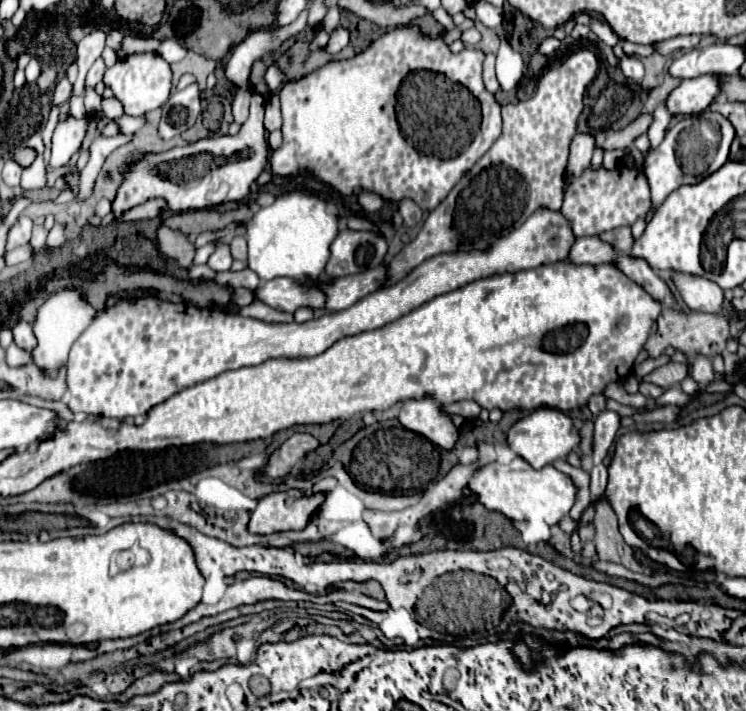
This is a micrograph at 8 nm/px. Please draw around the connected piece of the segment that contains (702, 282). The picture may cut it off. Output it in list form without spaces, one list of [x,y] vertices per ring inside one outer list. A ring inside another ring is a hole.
[[[671,271],[671,279],[681,293],[681,299],[691,311],[705,311],[705,313],[715,313],[721,311],[725,305],[723,291],[717,283],[697,277],[697,275],[687,275],[681,271]]]

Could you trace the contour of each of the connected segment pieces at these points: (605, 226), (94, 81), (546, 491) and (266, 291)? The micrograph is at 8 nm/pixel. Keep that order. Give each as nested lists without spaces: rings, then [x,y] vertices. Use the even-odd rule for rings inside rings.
[[[617,165],[615,169],[587,167],[579,177],[567,177],[565,199],[561,211],[567,215],[577,237],[591,237],[611,231],[615,227],[633,225],[639,217],[645,217],[651,207],[649,181],[645,173],[635,165]]]
[[[99,57],[99,59],[97,59],[95,63],[93,63],[86,76],[84,89],[95,87],[99,83],[99,81],[103,79],[106,68],[107,66],[105,64],[105,61],[103,61],[103,59]]]
[[[515,457],[511,463],[489,463],[473,473],[469,479],[469,491],[477,495],[477,501],[491,511],[503,513],[511,521],[545,521],[547,525],[559,523],[575,501],[575,487],[571,479],[559,473],[553,465],[533,469],[527,461]]]
[[[319,277],[305,279],[303,283],[297,283],[293,279],[273,279],[257,287],[257,297],[259,301],[287,313],[295,313],[299,307],[323,309],[327,301],[323,283],[333,283],[333,279]]]

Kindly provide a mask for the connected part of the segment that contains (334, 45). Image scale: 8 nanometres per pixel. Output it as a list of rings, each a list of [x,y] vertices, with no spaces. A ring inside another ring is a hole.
[[[339,27],[339,29],[335,29],[335,31],[331,33],[331,39],[329,39],[325,51],[327,51],[327,53],[339,53],[339,51],[341,51],[343,47],[347,47],[347,45],[349,45],[349,31],[343,29],[343,27]]]

